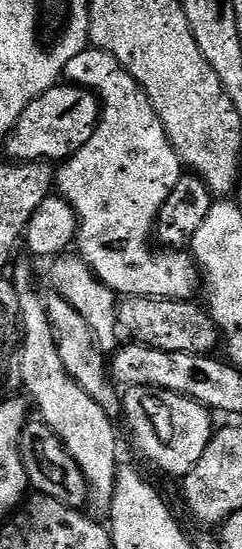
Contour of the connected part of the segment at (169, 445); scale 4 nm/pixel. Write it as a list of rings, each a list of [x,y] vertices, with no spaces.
[[[129,388],[123,396],[123,421],[143,459],[169,476],[183,478],[203,458],[215,431],[210,409],[186,396],[147,388]]]

